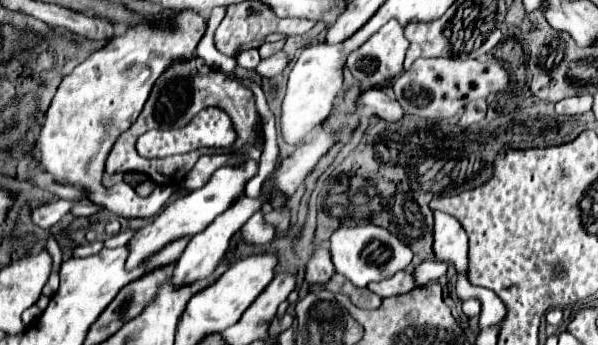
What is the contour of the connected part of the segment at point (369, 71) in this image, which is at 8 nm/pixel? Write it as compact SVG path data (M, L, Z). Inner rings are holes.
M390 21L348 57L348 69L362 87L378 85L402 73L406 49L404 29L398 21Z

